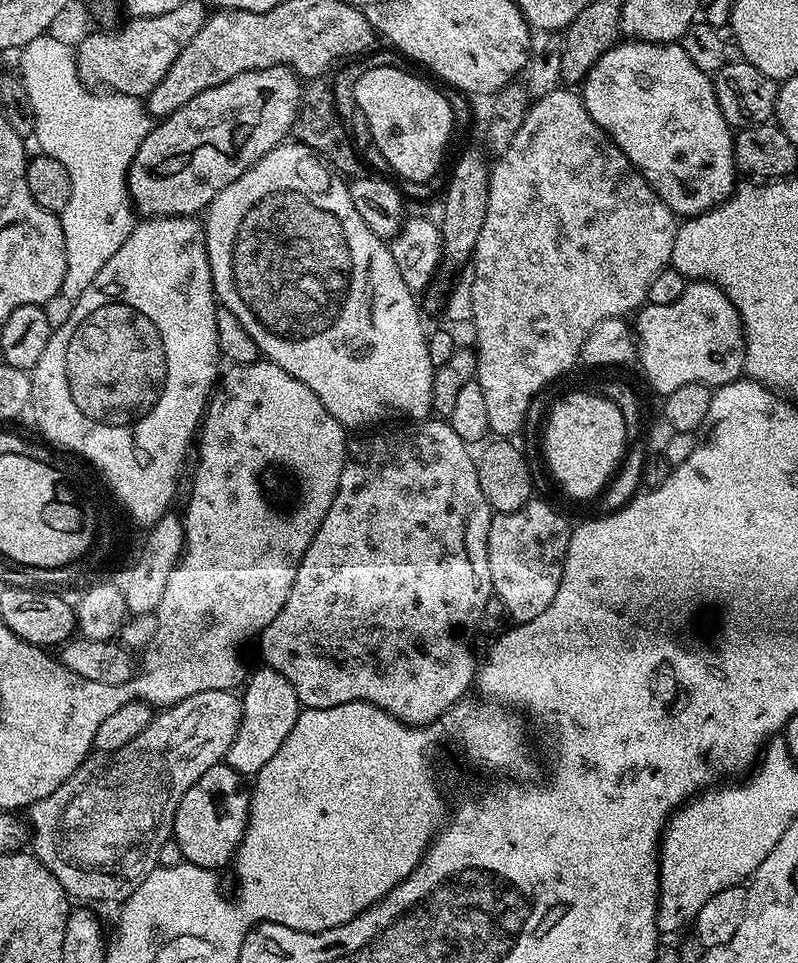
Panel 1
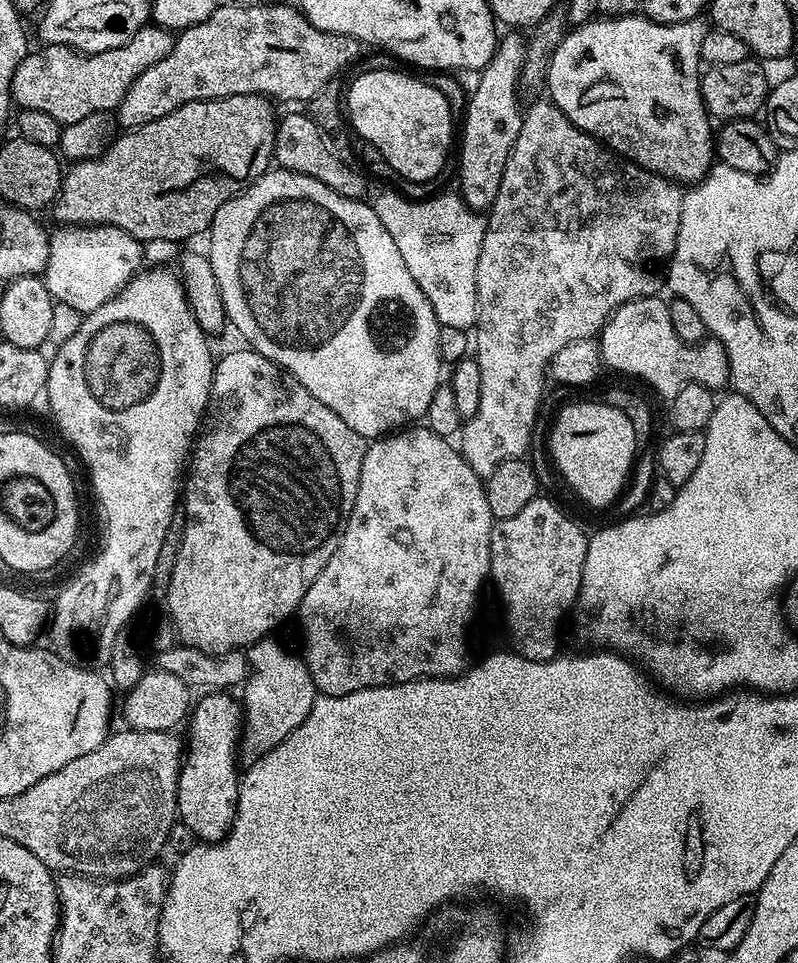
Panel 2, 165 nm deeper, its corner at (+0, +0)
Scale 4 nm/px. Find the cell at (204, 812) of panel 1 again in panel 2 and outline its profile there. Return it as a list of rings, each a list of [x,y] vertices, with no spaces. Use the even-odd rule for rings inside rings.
[[[216,690],[211,694],[195,701],[187,721],[190,728],[190,754],[186,756],[180,767],[180,781],[178,782],[178,798],[176,799],[176,811],[182,824],[196,835],[197,841],[205,845],[218,844],[225,840],[228,831],[236,817],[236,807],[240,797],[241,773],[236,773],[236,760],[238,761],[238,745],[242,735],[242,704],[239,699],[231,700],[231,695]]]

